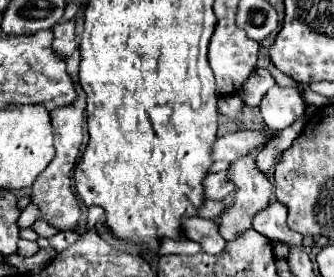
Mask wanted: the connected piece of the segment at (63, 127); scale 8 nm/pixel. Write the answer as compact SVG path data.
M77 97L77 99L68 105L68 107L60 107L54 109L50 113L52 117L52 133L54 133L54 145L56 145L56 157L52 159L52 163L42 171L42 175L38 175L38 179L32 185L32 203L40 209L40 215L46 217L46 221L56 227L58 231L68 231L68 229L76 229L78 219L80 219L80 205L78 205L78 197L72 191L72 169L76 165L76 159L80 155L80 143L84 139L82 133L82 123L84 123L86 109L86 97Z

